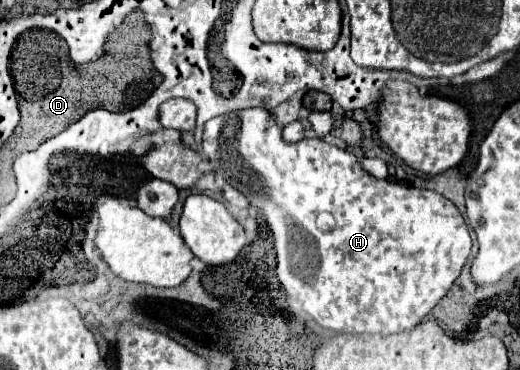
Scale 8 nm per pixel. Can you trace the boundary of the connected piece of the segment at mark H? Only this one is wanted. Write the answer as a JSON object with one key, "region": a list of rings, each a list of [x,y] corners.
{"region":[[[261,107],[243,109],[243,111],[219,115],[211,121],[207,121],[201,147],[203,147],[203,155],[211,163],[213,171],[225,183],[239,189],[267,221],[273,235],[277,256],[277,269],[275,271],[277,279],[281,281],[281,288],[287,295],[289,309],[299,311],[299,306],[305,307],[305,313],[309,313],[309,319],[325,329],[339,331],[339,333],[369,333],[369,335],[393,335],[393,333],[413,329],[437,305],[437,301],[451,289],[453,281],[459,277],[459,273],[461,273],[461,269],[471,253],[471,235],[469,235],[469,229],[465,225],[465,219],[449,199],[445,199],[437,191],[403,187],[403,185],[387,181],[387,179],[371,177],[361,167],[361,163],[357,161],[357,157],[351,151],[339,149],[323,139],[303,139],[299,143],[285,143],[281,137],[281,127],[275,123],[273,115],[267,109],[261,109]]]}

